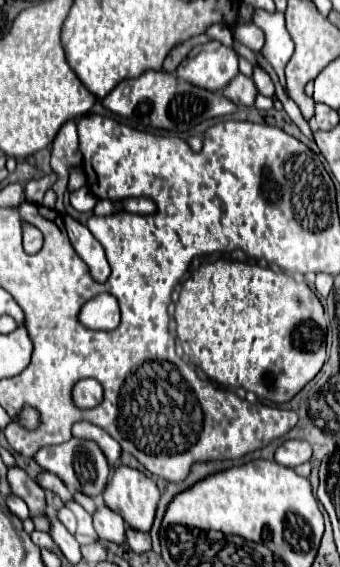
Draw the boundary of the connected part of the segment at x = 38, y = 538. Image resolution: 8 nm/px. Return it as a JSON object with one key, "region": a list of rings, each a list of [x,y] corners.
{"region":[[[34,530],[30,536],[32,536],[32,542],[34,542],[36,546],[52,550],[52,544],[54,544],[54,542],[52,542],[52,538],[50,538],[48,532],[38,532],[38,530]]]}

